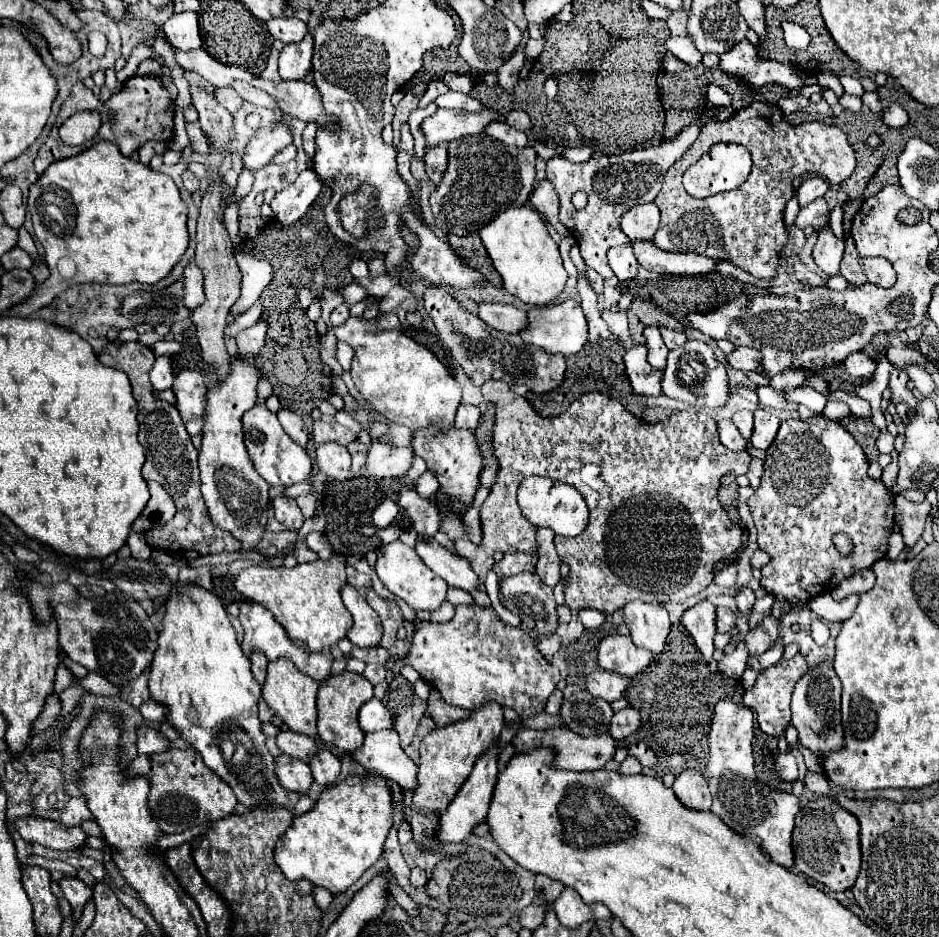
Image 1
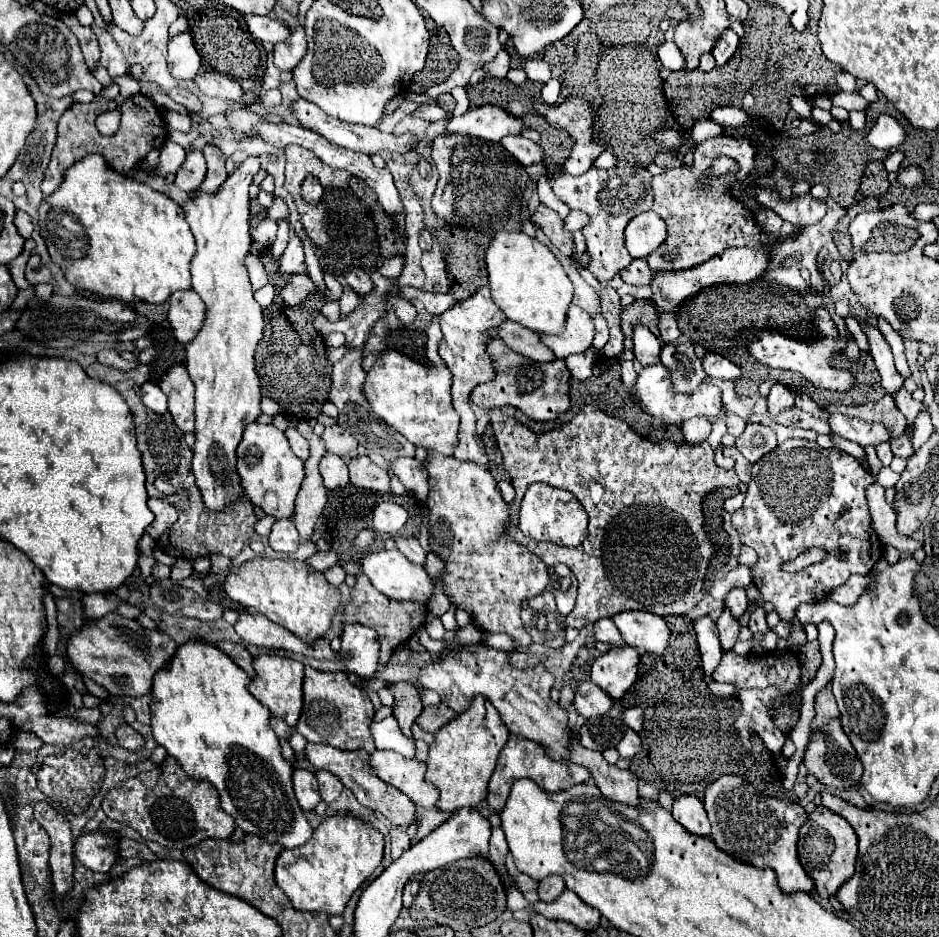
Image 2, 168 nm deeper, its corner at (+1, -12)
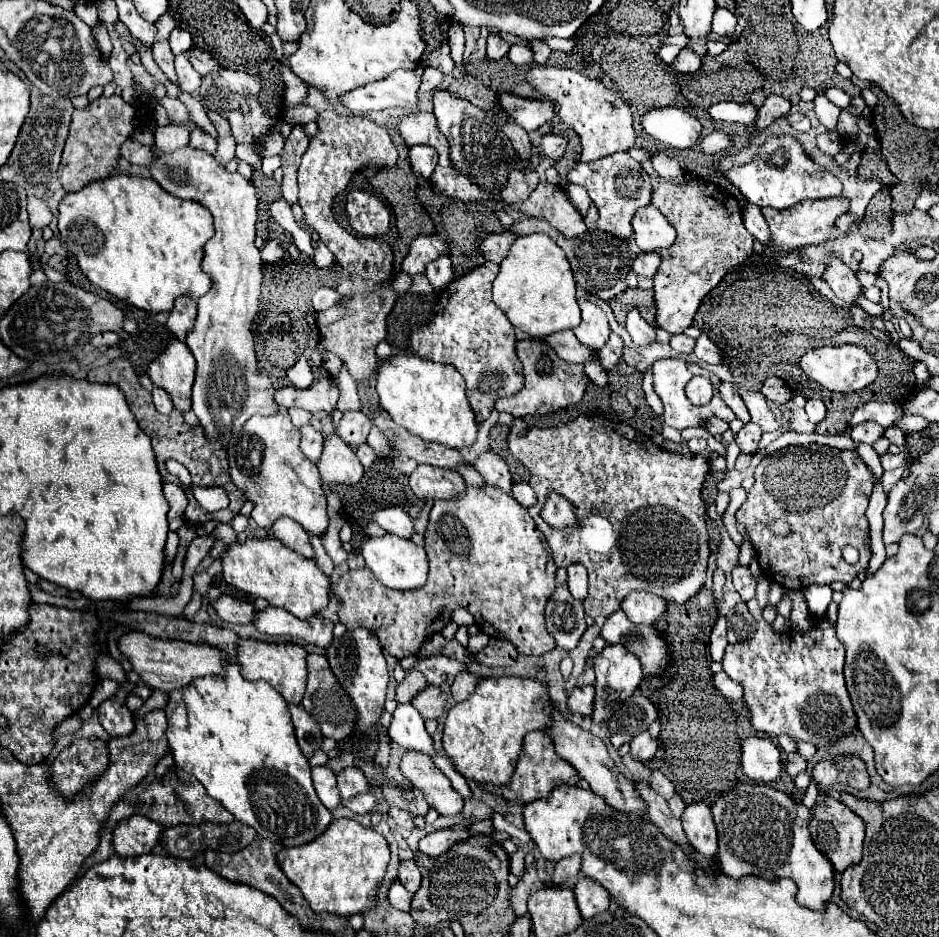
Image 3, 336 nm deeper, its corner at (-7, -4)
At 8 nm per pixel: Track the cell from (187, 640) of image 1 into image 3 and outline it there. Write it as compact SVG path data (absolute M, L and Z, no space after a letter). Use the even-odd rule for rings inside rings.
M235 661L225 663L223 671L223 675L197 677L189 685L173 689L169 693L169 703L165 709L169 725L165 735L175 765L197 777L213 799L217 799L227 811L231 811L237 821L253 827L259 837L271 839L285 847L295 847L317 839L333 821L333 817L315 795L311 783L311 767L295 741L291 715L285 699L263 681L243 679L241 665ZM181 705L187 711L185 727L177 727L173 723L173 713Z

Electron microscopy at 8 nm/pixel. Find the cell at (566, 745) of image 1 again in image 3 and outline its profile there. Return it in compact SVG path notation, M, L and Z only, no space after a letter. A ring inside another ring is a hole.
M531 731L531 733L525 735L523 749L521 749L521 755L519 755L519 761L517 761L517 767L515 767L515 773L513 773L511 781L507 785L501 785L501 787L483 787L483 789L499 793L509 801L531 803L535 799L547 797L553 787L557 787L557 785L577 785L579 779L581 777L575 771L575 767L569 765L565 759L561 759L555 753L549 735L545 735L543 731Z

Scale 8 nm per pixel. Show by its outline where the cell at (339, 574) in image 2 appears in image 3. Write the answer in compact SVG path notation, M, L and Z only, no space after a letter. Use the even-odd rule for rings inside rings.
M333 433L327 441L325 441L325 449L321 459L317 461L317 467L321 471L322 489L335 483L343 483L343 485L355 485L361 481L363 477L363 465L359 463L357 455L351 451L349 445L345 445L337 433Z

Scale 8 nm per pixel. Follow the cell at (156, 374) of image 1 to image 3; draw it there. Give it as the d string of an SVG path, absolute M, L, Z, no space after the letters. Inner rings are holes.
M153 387L151 395L153 395L153 403L155 403L155 407L157 407L159 413L163 413L163 415L171 413L171 409L173 409L173 401L171 401L171 397L169 397L169 393L167 393L165 389L161 389L161 387Z

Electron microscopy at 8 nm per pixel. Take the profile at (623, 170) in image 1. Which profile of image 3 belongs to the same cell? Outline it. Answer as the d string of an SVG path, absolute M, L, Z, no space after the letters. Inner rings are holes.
M615 153L609 157L603 157L599 161L591 163L579 163L569 175L569 183L577 183L587 189L589 197L593 199L597 211L599 211L599 221L597 227L605 233L611 233L613 237L621 241L629 241L633 229L631 229L631 219L639 207L645 207L651 203L651 177L647 171L633 161L627 153Z

